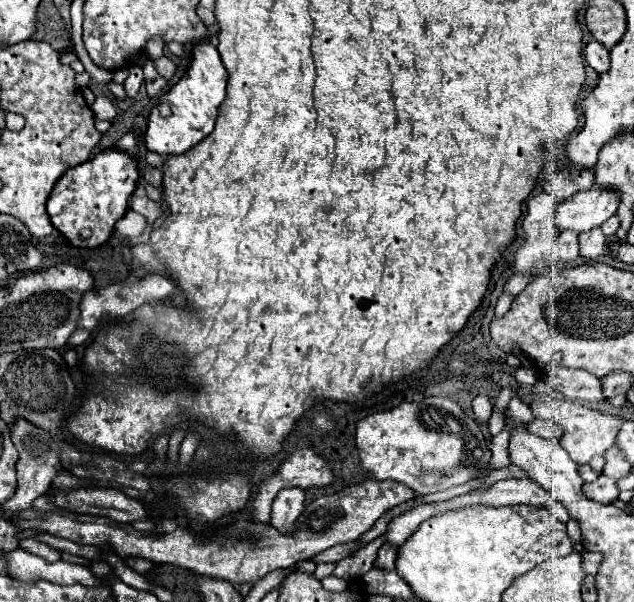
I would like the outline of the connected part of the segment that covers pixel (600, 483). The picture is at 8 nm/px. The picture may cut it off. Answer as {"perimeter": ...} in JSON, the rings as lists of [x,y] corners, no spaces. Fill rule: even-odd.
{"perimeter":[[[600,475],[596,481],[592,483],[584,483],[582,485],[584,493],[588,499],[596,501],[596,503],[602,503],[602,505],[608,505],[612,503],[616,497],[618,497],[618,489],[616,489],[616,481],[606,477],[606,475]]]}

